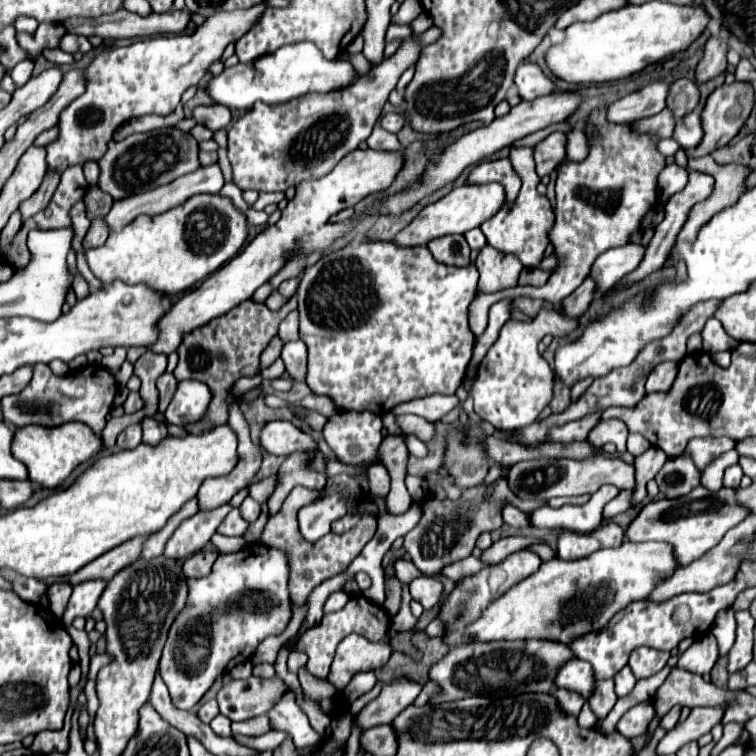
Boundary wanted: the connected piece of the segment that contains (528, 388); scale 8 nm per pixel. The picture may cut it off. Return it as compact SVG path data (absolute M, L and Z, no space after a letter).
M540 312L532 322L506 322L498 340L480 362L478 374L470 388L476 414L498 430L516 430L532 424L548 406L554 388L552 368L538 352L538 344L546 334L564 336L568 332L570 322L554 312Z

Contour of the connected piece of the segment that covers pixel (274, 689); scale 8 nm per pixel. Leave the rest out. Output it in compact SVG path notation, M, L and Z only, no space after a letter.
M274 676L270 680L248 678L234 680L220 688L218 706L230 720L250 720L254 716L266 714L284 694L284 682Z

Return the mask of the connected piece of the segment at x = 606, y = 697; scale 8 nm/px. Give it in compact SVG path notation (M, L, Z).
M606 678L606 680L596 680L594 682L594 690L590 696L590 706L594 710L594 714L602 720L608 716L608 712L614 708L618 696L614 692L614 680Z

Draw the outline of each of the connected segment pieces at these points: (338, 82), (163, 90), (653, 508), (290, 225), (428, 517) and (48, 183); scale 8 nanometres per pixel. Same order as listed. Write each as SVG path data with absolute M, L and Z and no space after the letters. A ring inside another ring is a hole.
M298 42L298 44L282 46L274 54L262 56L254 62L224 68L222 74L212 76L208 80L204 92L216 104L236 108L236 110L250 110L256 102L280 104L290 98L302 96L306 92L332 92L336 88L348 86L354 78L356 78L356 70L352 68L350 62L326 60L312 42Z
M260 2L250 10L214 14L214 18L206 18L194 34L154 36L98 54L86 68L88 90L62 112L58 138L46 146L48 170L62 174L70 166L98 162L106 154L108 142L118 126L144 114L170 114L180 104L180 96L190 86L198 86L208 66L222 56L230 42L236 42L254 26L254 20L262 16L264 8Z
M698 486L690 494L680 496L676 500L662 498L648 502L626 528L624 536L630 542L666 542L672 546L674 560L678 562L678 566L688 566L694 558L700 558L706 550L710 550L710 546L716 546L718 538L722 538L746 516L746 510L736 506L732 488L708 492L706 488Z
M358 148L358 150L350 152L346 158L342 158L342 162L338 162L338 166L330 174L326 174L314 182L302 182L302 186L296 188L296 196L282 210L282 218L276 224L266 226L236 258L232 258L220 270L210 274L202 284L198 284L196 288L186 292L158 320L158 340L154 344L150 344L148 350L156 352L156 354L170 354L180 346L180 342L186 334L190 334L192 330L208 324L210 320L214 320L222 314L226 314L228 310L232 310L240 302L252 298L254 290L260 288L272 274L276 274L280 270L278 254L282 254L282 250L286 250L286 246L290 246L290 242L296 242L298 238L312 234L314 230L324 226L330 220L330 216L334 216L336 212L340 212L344 208L358 204L368 194L388 188L392 184L392 180L396 178L400 166L402 166L402 152L386 154L386 152L376 152L370 148L368 150Z
M498 480L494 484L494 492L488 500L484 500L486 490L488 490L488 486L466 488L458 502L452 502L452 500L434 502L434 498L430 498L430 496L426 496L420 502L424 506L426 514L422 516L422 522L414 530L410 530L410 534L406 534L404 550L422 574L436 574L446 564L452 564L456 560L470 556L476 546L476 538L482 532L492 532L502 526L502 516L498 514L498 506L502 506L502 502L514 502L524 512L544 506L544 502L518 502L518 498L514 498L514 494L510 494L506 480Z
M44 178L42 186L40 186L26 202L20 204L22 222L28 220L28 218L32 218L34 214L42 212L42 210L50 204L50 198L54 196L54 192L56 192L56 188L58 188L58 182L60 182L60 178Z

